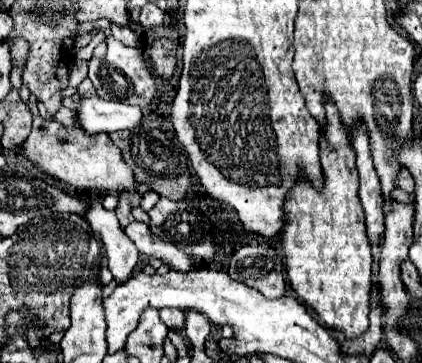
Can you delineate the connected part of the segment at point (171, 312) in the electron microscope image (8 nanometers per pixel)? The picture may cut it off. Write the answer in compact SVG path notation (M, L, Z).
M160 309L160 319L168 329L184 329L184 311L180 309Z

